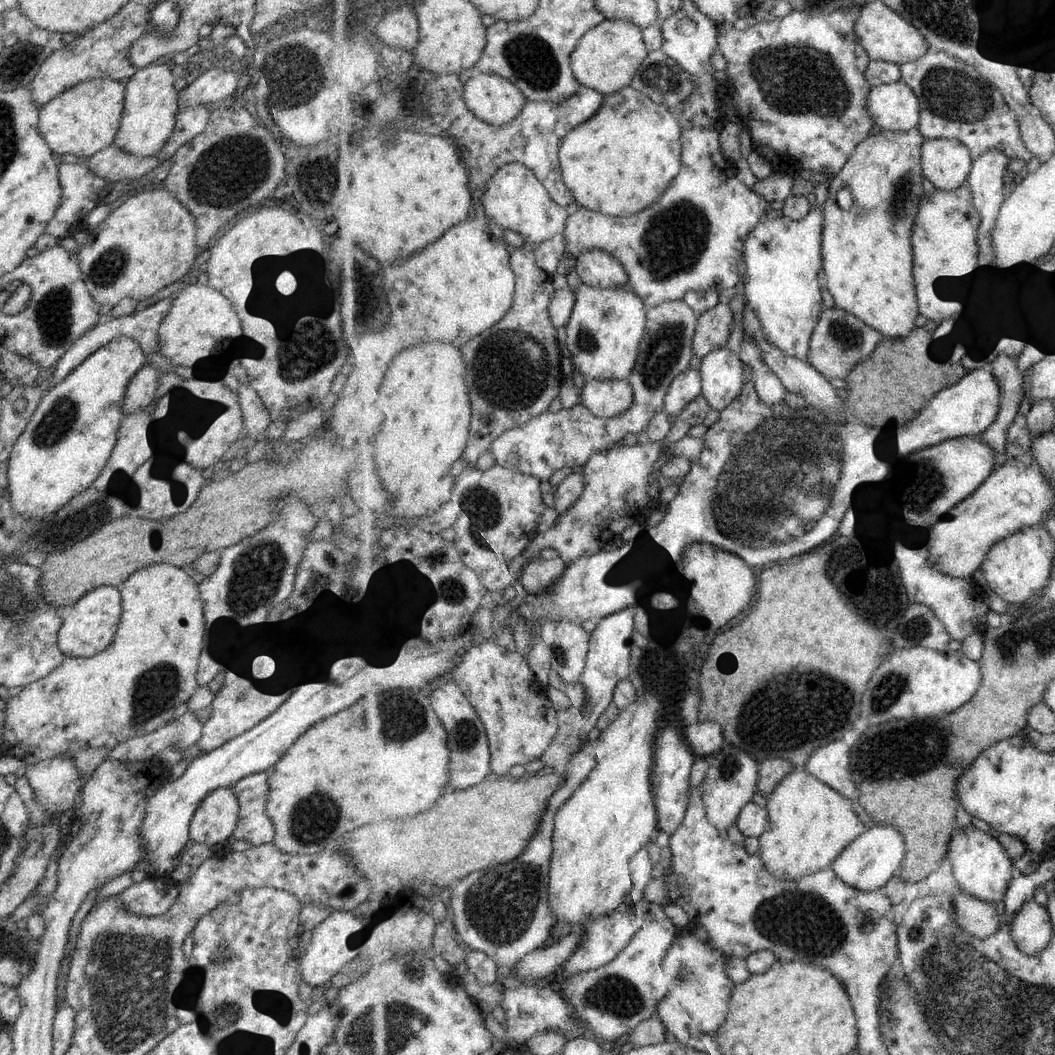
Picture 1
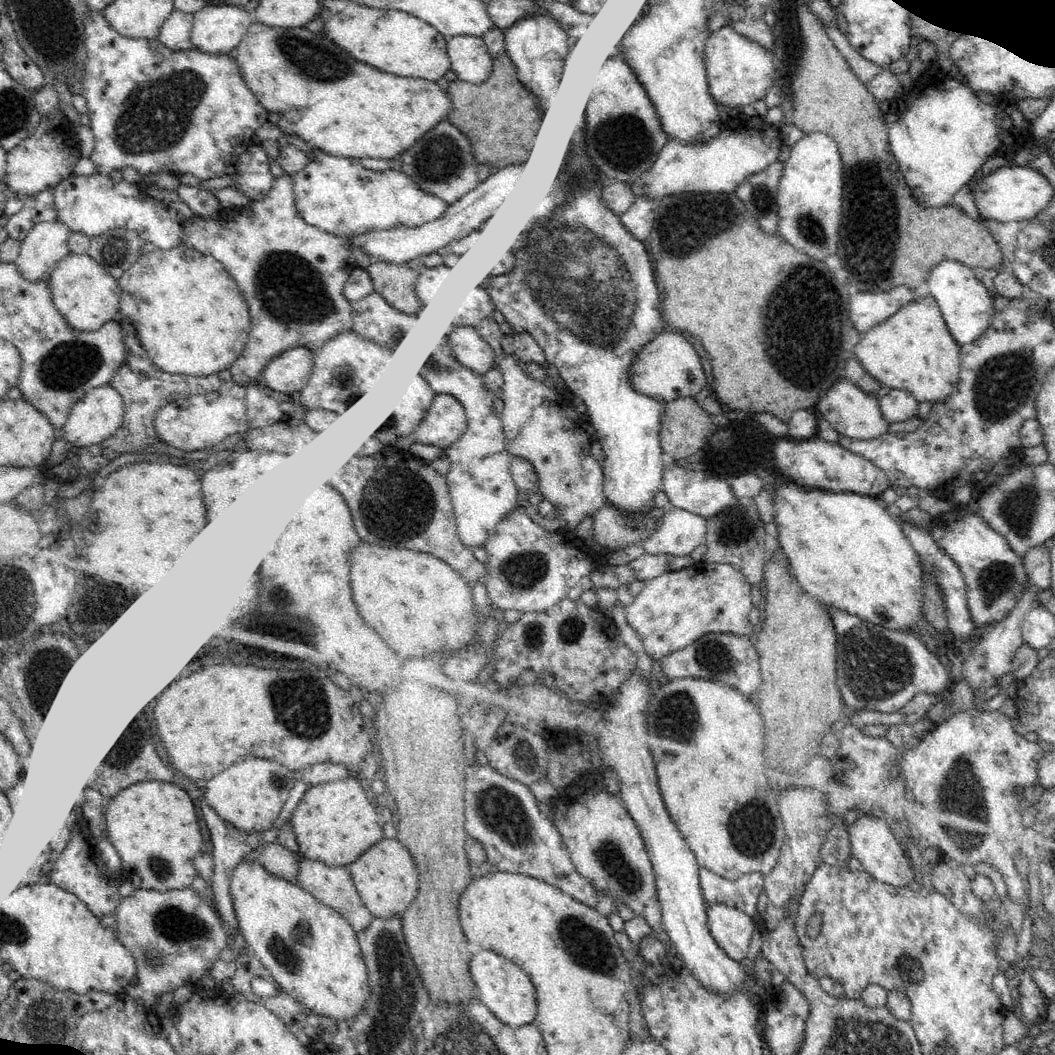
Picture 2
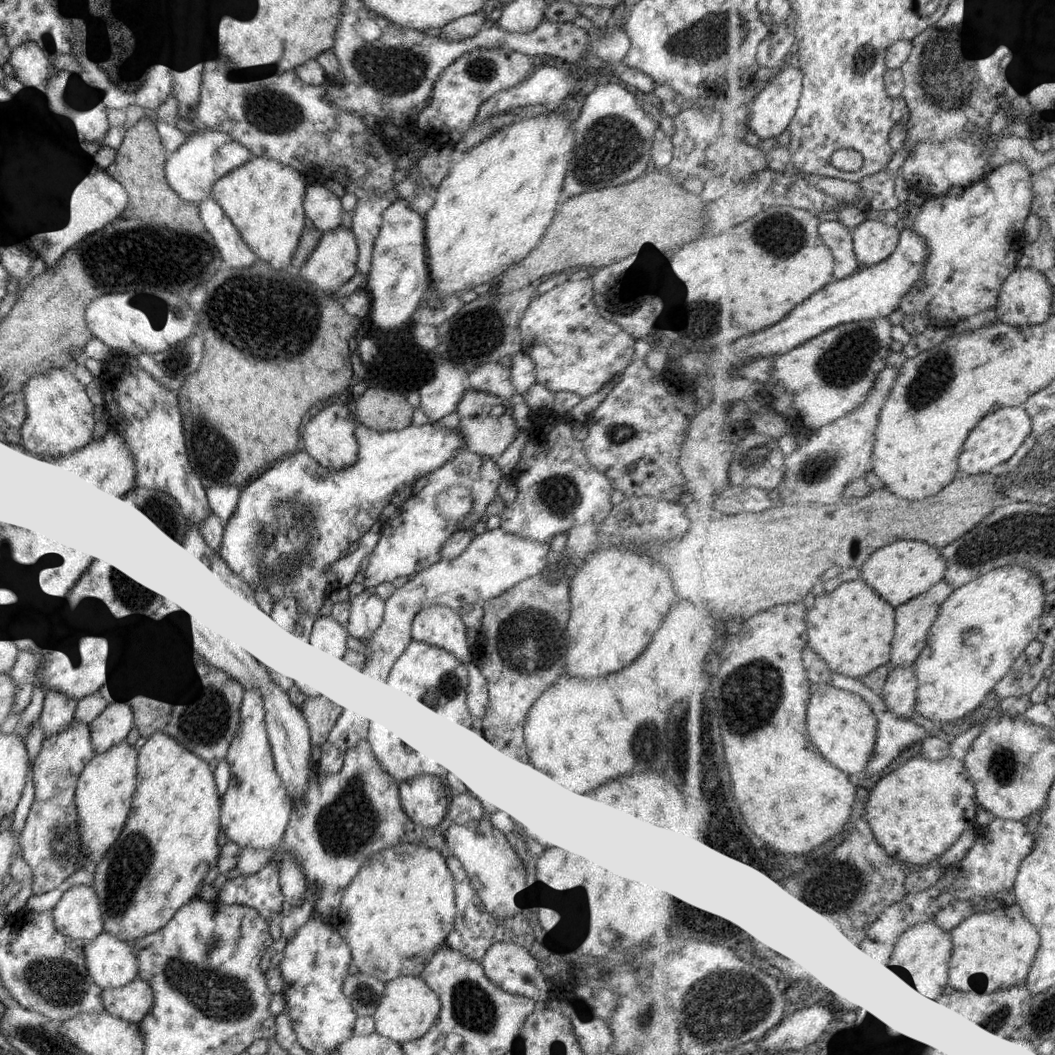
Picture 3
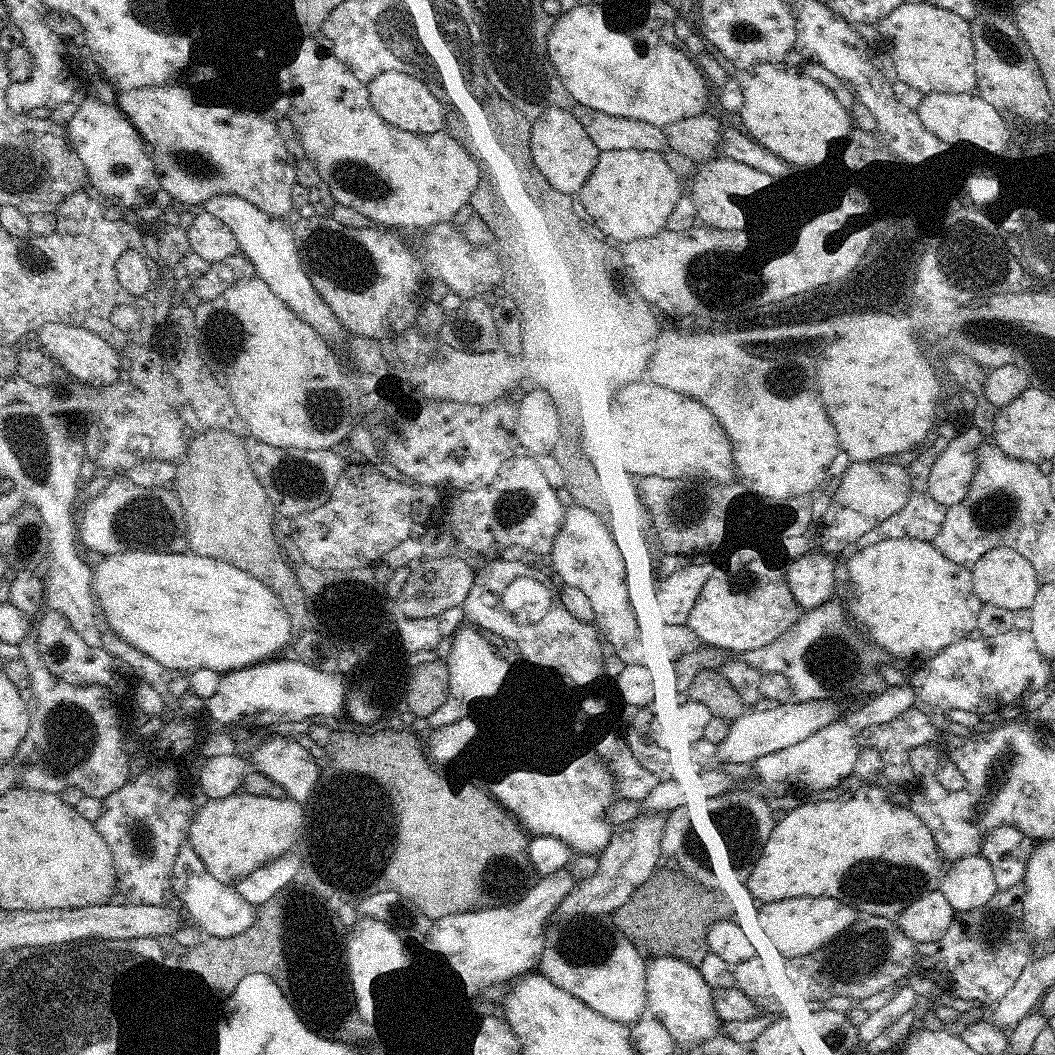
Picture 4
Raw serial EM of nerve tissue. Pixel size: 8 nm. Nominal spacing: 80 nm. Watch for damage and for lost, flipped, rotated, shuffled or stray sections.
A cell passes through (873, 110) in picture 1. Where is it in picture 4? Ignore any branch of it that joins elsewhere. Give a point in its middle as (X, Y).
(971, 883)

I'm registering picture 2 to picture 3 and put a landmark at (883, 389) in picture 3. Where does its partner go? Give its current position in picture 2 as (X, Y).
(581, 890)

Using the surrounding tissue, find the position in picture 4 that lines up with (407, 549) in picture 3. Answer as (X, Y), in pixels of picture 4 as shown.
(574, 643)

